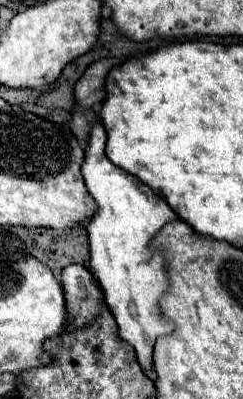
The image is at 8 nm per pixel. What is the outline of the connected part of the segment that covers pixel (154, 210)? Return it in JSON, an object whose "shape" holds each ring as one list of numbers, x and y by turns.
{"shape":[[95,121,89,133,89,145,85,149,85,161,81,173,85,185,95,199,97,211,87,223,89,243,91,243,91,271,99,281,105,303,109,305,123,341,131,343,137,351,139,363,149,369,153,343,157,337,169,333,173,327,159,315,159,297,167,289,167,275,163,273,161,253,151,253,153,235,177,215,171,211,167,201,159,197,153,189,141,183,135,175,115,167,105,155,105,129,101,121]]}

